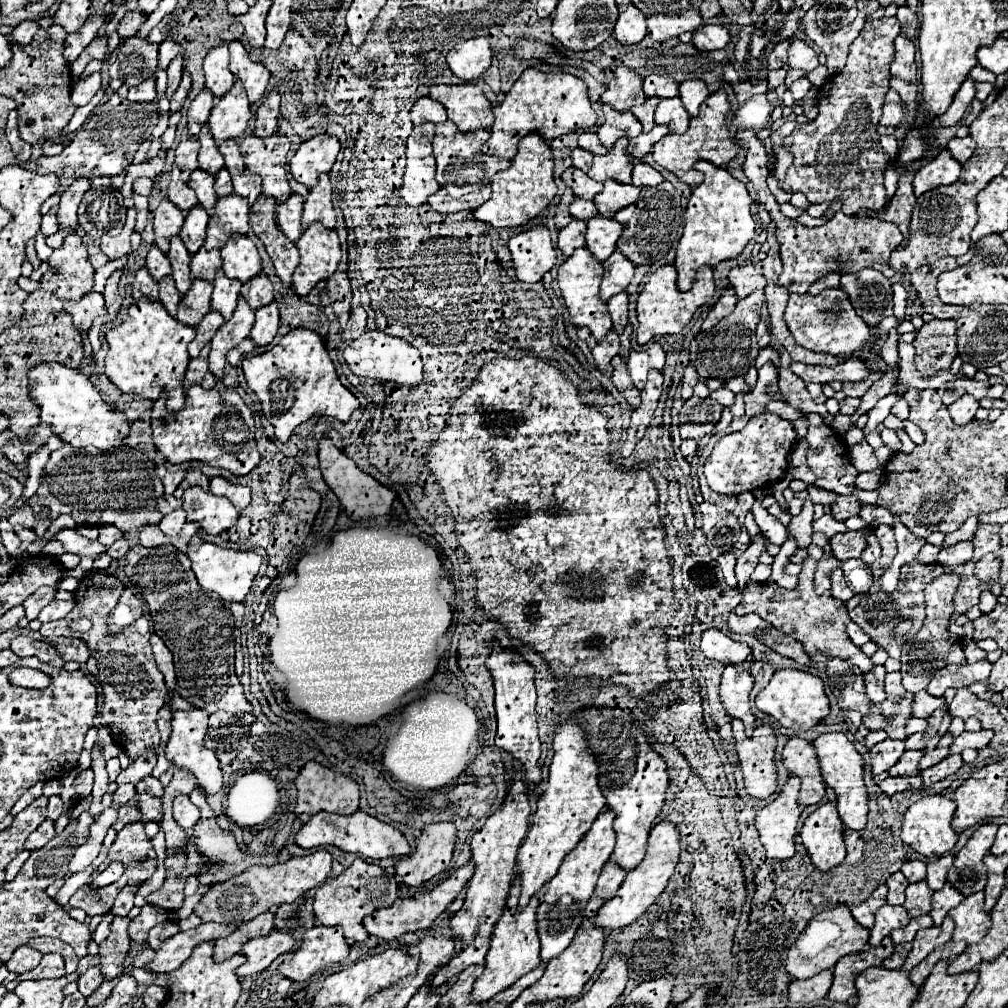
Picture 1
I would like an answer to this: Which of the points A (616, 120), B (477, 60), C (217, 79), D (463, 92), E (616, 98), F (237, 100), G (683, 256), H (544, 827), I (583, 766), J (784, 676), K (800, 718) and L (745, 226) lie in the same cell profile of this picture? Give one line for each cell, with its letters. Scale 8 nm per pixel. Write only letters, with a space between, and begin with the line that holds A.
A
B
C
D
E
F
G L
H I
J K

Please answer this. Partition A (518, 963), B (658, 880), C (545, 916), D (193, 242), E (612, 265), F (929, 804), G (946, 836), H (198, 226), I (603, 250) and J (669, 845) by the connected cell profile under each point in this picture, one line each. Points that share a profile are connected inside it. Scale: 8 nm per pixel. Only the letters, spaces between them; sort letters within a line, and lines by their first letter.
A
B J
C
D H
E
F G
I

